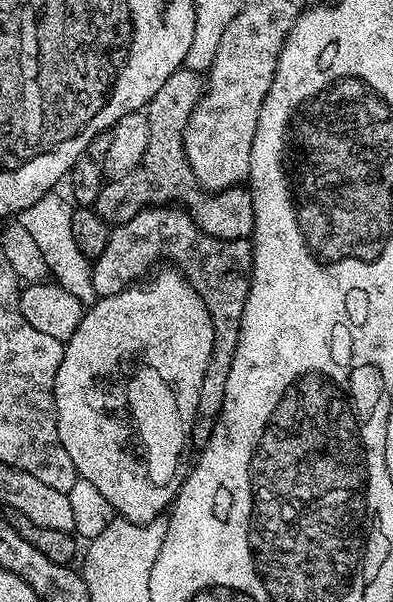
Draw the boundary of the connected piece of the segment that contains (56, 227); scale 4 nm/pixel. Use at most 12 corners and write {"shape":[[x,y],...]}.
{"shape":[[58,193],[27,205],[31,233],[52,282],[94,302],[91,260],[71,234],[74,204]]}

